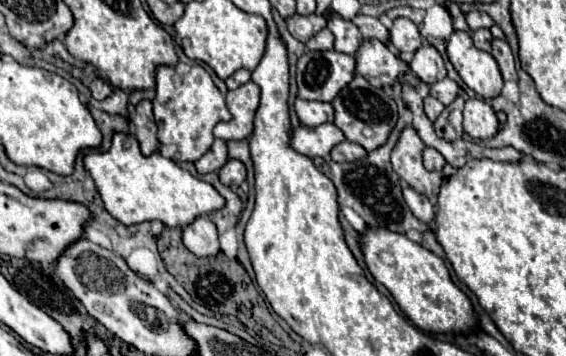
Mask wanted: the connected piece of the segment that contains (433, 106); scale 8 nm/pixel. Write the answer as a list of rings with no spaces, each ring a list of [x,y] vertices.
[[[427,96],[425,98],[425,114],[429,116],[429,120],[435,120],[441,114],[443,108],[445,106],[441,102],[437,102],[437,98],[433,98],[433,96]]]

